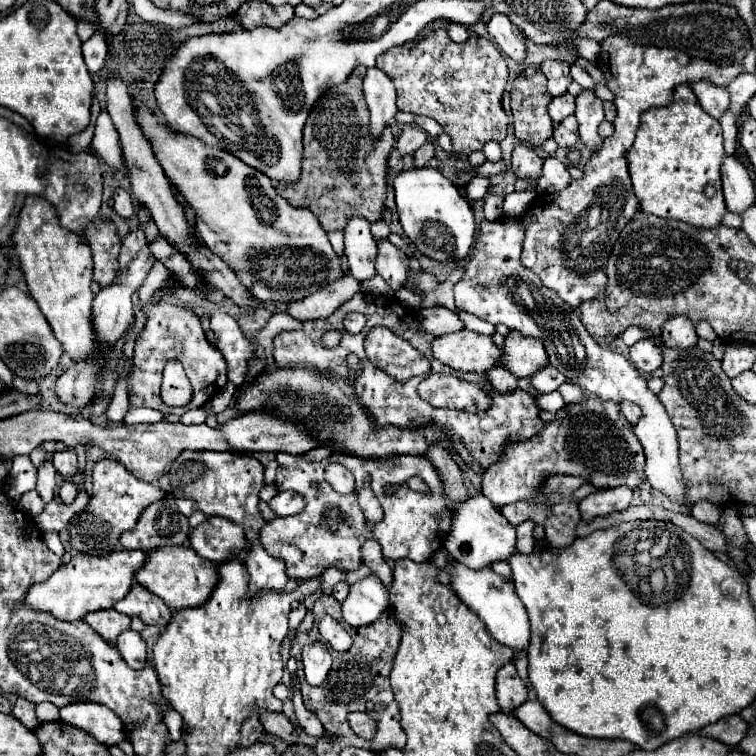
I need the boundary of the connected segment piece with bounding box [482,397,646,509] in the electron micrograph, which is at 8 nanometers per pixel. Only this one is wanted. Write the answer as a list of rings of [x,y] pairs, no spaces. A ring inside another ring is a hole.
[[[584,397],[580,403],[568,403],[556,411],[556,419],[528,441],[512,441],[500,459],[484,471],[482,493],[494,507],[504,507],[520,499],[530,499],[538,485],[550,475],[576,475],[596,489],[626,485],[632,491],[644,481],[644,449],[636,439],[632,425],[620,415],[616,401]]]

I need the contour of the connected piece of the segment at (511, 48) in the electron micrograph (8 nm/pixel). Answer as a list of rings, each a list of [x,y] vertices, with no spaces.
[[[496,13],[488,21],[488,33],[496,41],[496,45],[506,53],[508,57],[522,61],[526,57],[526,45],[524,45],[524,33],[508,19],[504,13]]]

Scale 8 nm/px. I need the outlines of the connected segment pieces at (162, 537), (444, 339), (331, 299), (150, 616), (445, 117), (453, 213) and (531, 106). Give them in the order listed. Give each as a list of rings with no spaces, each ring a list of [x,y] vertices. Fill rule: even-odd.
[[[166,497],[144,509],[134,529],[120,535],[124,549],[150,551],[156,547],[172,547],[188,543],[188,517],[184,517],[174,499]]]
[[[468,329],[440,335],[432,341],[434,359],[462,373],[488,371],[498,361],[500,353],[502,351],[494,345],[492,337]]]
[[[344,275],[344,279],[328,283],[328,287],[316,291],[314,295],[308,295],[296,303],[288,303],[286,313],[298,321],[324,319],[332,315],[344,303],[344,299],[350,299],[356,291],[360,291],[360,281],[356,281],[352,275]]]
[[[134,583],[130,593],[120,599],[120,603],[114,605],[116,611],[124,613],[124,615],[136,615],[140,617],[146,625],[158,625],[158,627],[166,627],[170,621],[170,607],[156,597],[154,593],[150,593],[146,587]]]
[[[438,29],[418,39],[412,47],[388,49],[378,57],[376,67],[394,81],[398,110],[436,119],[444,133],[450,135],[456,153],[470,153],[482,149],[486,141],[506,137],[508,117],[500,101],[508,81],[508,67],[490,39],[470,37],[464,43],[454,43],[446,29]]]
[[[432,167],[400,171],[394,179],[394,195],[404,233],[422,255],[438,263],[466,261],[474,243],[476,221],[472,207],[458,193],[456,185],[448,177],[444,177],[438,169]]]
[[[530,65],[514,79],[510,107],[514,117],[514,135],[518,141],[538,147],[552,137],[552,119],[546,111],[550,99],[552,95],[546,89],[546,79],[540,67]]]

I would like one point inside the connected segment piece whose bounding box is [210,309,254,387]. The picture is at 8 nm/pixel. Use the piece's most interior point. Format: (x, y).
(237, 351)

